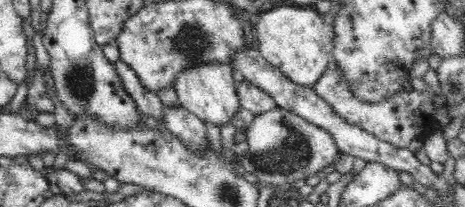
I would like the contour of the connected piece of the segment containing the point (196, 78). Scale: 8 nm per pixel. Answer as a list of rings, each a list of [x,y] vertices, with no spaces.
[[[204,64],[182,72],[175,83],[180,105],[204,123],[210,123],[216,127],[222,127],[224,123],[233,123],[234,116],[243,108],[243,105],[238,95],[238,83],[232,75],[234,75],[232,66],[228,64]]]

